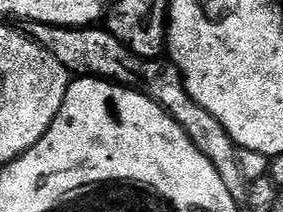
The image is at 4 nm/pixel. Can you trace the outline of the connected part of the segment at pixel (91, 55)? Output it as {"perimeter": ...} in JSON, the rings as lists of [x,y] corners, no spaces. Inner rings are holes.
{"perimeter":[[[24,20],[21,24],[21,31],[30,40],[36,40],[61,66],[65,66],[67,71],[76,77],[98,76],[104,80],[114,80],[117,84],[122,84],[125,88],[133,88],[136,92],[144,92],[151,100],[156,100],[176,122],[189,134],[189,138],[217,166],[217,174],[229,186],[229,190],[236,194],[242,193],[245,188],[243,171],[239,168],[239,157],[236,145],[233,143],[231,135],[205,110],[205,106],[197,106],[189,94],[189,90],[180,74],[170,59],[160,58],[150,60],[141,58],[129,50],[129,46],[122,44],[113,34],[109,34],[106,27],[88,26],[86,28],[62,28],[56,24],[42,24],[32,20]]]}

